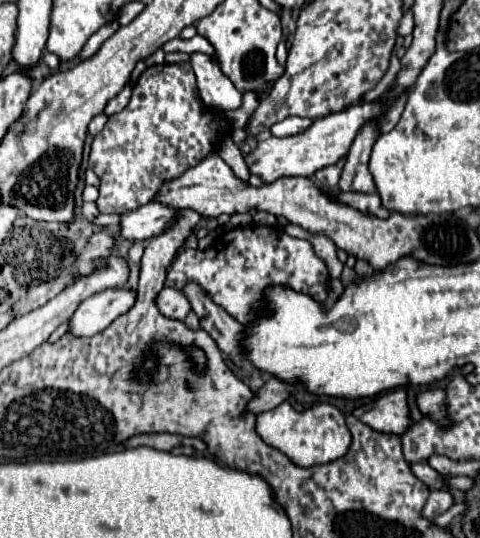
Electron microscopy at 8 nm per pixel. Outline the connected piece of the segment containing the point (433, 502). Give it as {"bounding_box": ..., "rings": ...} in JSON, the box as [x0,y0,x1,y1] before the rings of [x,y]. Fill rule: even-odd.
{"bounding_box":[422,489,454,519],"rings":[[[442,489],[442,491],[430,491],[430,497],[422,509],[422,515],[426,515],[428,519],[432,519],[434,515],[438,515],[440,511],[446,513],[454,503],[454,497],[450,495],[450,491]]]}

